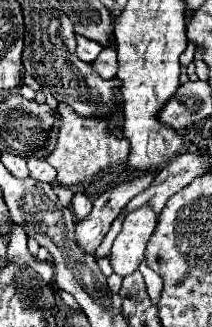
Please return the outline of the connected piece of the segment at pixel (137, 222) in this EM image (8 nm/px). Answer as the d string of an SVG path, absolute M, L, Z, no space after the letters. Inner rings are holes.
M147 206L131 212L125 218L123 228L117 234L109 254L109 262L115 274L129 276L139 268L139 264L143 262L145 244L149 242L155 226L157 226L157 216Z

